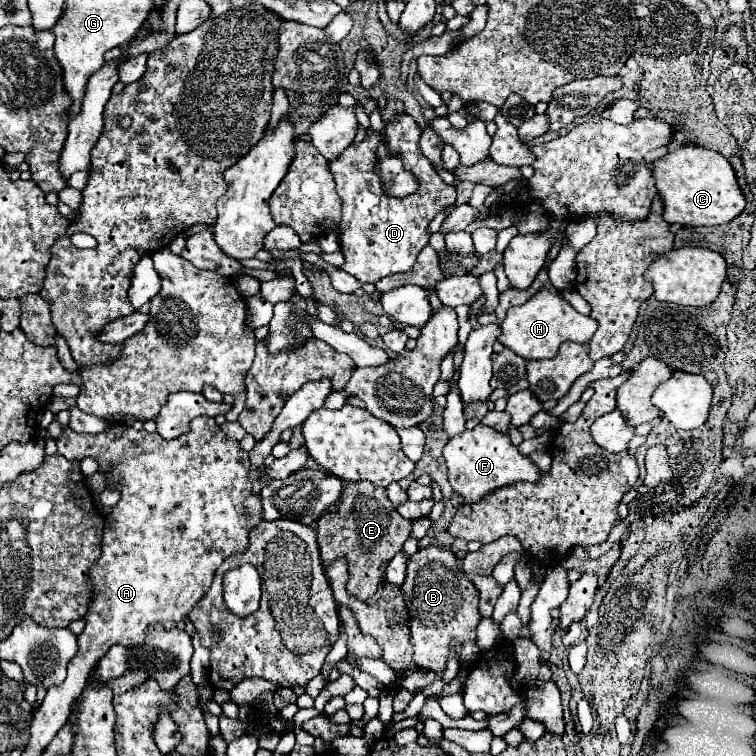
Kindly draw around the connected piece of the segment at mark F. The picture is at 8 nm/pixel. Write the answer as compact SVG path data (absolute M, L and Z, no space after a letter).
M482 423L470 431L466 429L458 437L452 437L444 447L444 459L452 489L460 493L466 503L476 503L476 499L482 499L496 487L512 485L516 481L536 481L540 477L538 467L510 443L506 433L500 433Z

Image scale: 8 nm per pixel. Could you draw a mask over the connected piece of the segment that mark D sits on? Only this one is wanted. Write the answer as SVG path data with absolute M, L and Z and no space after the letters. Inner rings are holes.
M398 113L392 121L384 123L384 129L366 129L362 143L352 143L336 163L330 163L330 171L336 179L336 191L342 199L342 221L338 225L340 245L346 263L342 269L354 275L362 283L376 283L382 277L408 271L418 251L428 243L428 225L438 211L456 203L456 187L446 185L432 163L420 155L420 127L408 113ZM384 145L388 153L400 157L404 169L414 173L418 189L408 197L392 197L384 191L382 177L376 173L378 147Z

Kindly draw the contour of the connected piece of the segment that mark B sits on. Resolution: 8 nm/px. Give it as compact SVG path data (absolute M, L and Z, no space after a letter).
M426 547L418 549L410 559L408 559L408 571L406 579L400 587L400 593L404 595L404 603L408 609L408 619L410 619L410 643L414 647L414 665L422 671L434 671L442 673L446 669L446 655L450 649L450 641L456 639L458 643L476 639L476 627L480 623L480 613L478 613L478 599L476 599L476 589L472 587L472 581L464 571L460 571L458 559L454 557L452 551L440 549L440 547Z

